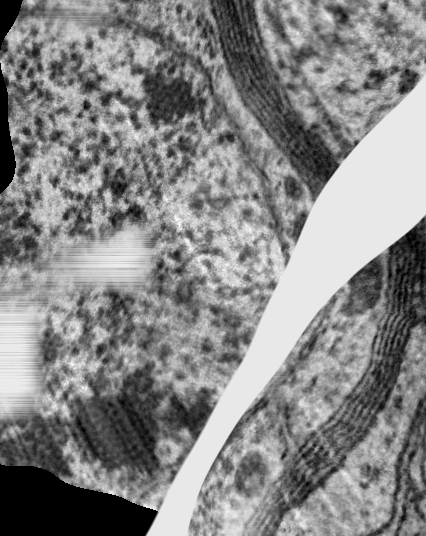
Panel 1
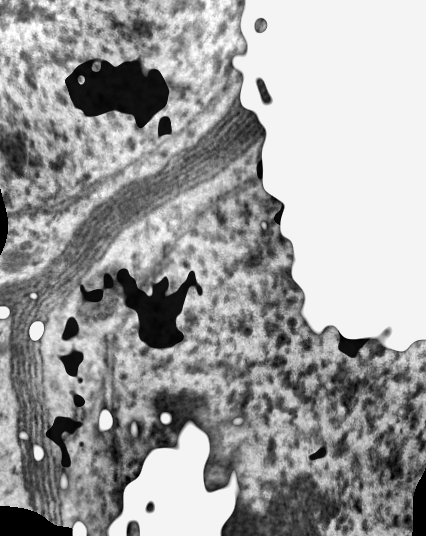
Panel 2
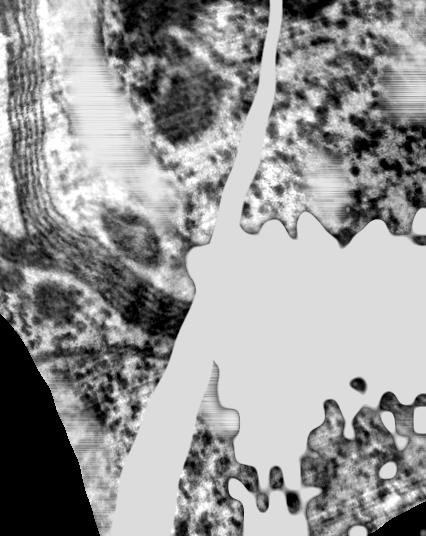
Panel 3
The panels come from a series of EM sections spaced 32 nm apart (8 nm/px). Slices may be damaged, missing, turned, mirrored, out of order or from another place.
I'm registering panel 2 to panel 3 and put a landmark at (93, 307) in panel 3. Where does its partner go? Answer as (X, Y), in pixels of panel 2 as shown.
(50, 248)

